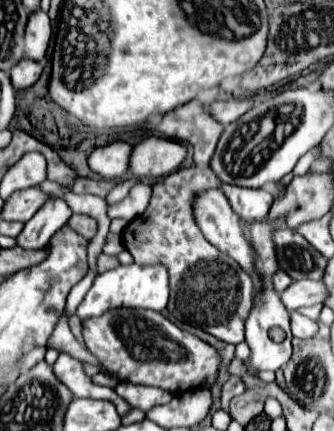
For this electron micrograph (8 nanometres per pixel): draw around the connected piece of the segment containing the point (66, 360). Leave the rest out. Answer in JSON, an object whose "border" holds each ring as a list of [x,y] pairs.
{"border":[[[61,353],[59,359],[55,361],[53,365],[53,371],[57,375],[57,379],[69,387],[69,391],[75,395],[75,397],[91,397],[91,399],[109,399],[119,415],[125,415],[131,407],[111,389],[111,387],[101,387],[101,385],[95,385],[87,373],[83,371],[83,363],[75,357],[71,357],[69,353]]]}

